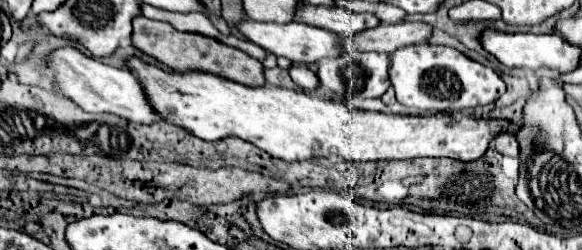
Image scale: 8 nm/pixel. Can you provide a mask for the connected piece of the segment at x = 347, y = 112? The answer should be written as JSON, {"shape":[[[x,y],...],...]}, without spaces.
{"shape":[[[137,57],[125,59],[125,69],[137,75],[143,93],[151,105],[151,109],[167,123],[185,129],[187,133],[203,139],[203,141],[219,141],[223,137],[239,137],[243,141],[253,143],[261,151],[269,153],[271,157],[279,157],[283,161],[303,161],[311,157],[323,157],[329,153],[339,153],[347,161],[381,161],[381,159],[415,159],[415,157],[451,157],[459,161],[475,161],[483,157],[487,151],[491,137],[495,133],[507,131],[507,121],[495,119],[475,119],[463,117],[455,121],[451,115],[431,115],[431,117],[401,117],[401,115],[383,115],[371,111],[359,111],[345,103],[321,99],[315,95],[307,95],[295,89],[283,87],[249,87],[237,81],[229,81],[225,77],[217,77],[207,71],[163,71],[155,65],[147,65]]]}

